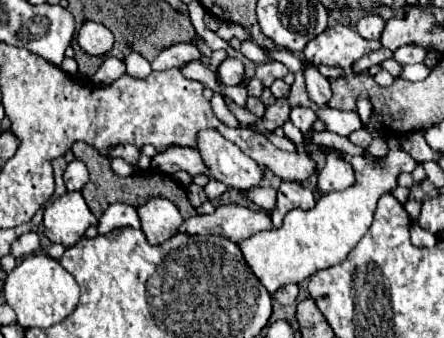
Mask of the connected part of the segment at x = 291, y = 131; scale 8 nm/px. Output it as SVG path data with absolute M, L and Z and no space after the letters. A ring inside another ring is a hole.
M287 121L287 123L283 125L283 129L285 129L285 137L289 137L293 143L305 143L305 145L311 145L311 141L307 141L307 139L303 137L303 133L301 133L291 121Z

